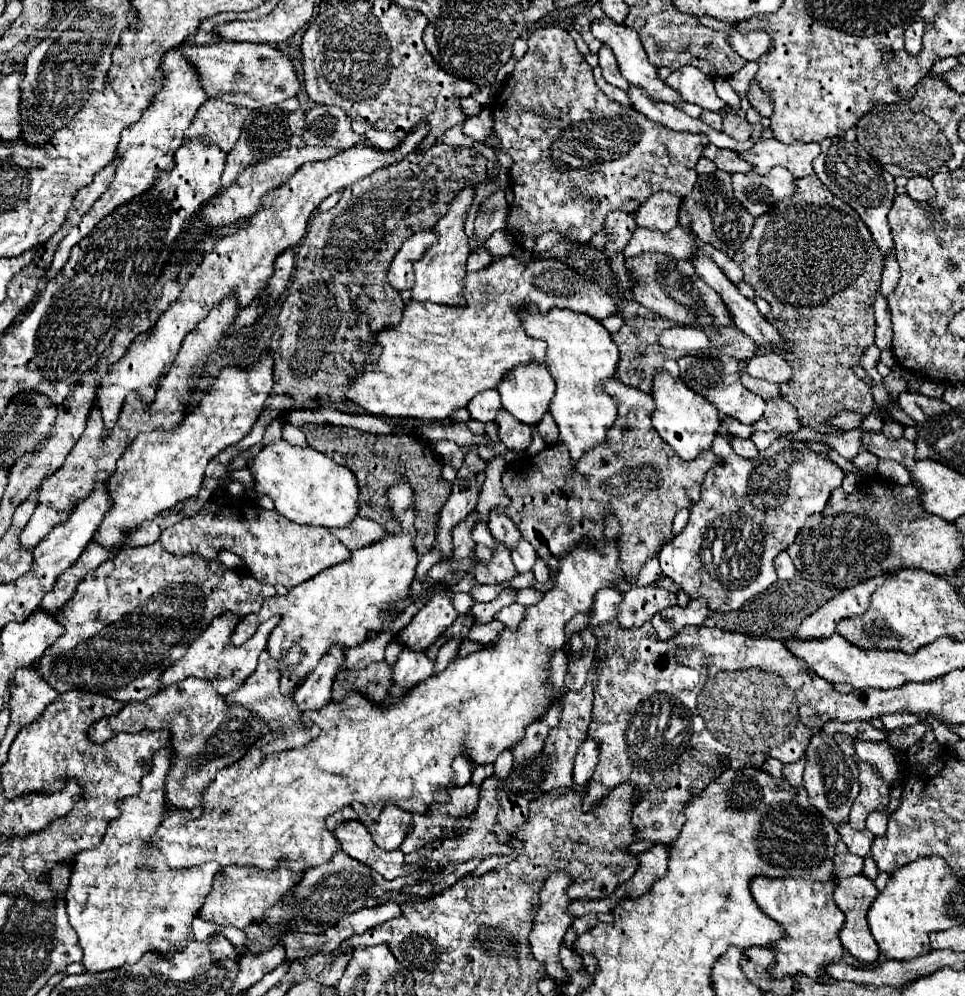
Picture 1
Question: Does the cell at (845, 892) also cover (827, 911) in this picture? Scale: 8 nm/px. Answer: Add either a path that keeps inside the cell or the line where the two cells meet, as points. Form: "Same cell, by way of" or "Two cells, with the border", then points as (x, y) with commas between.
Two cells, with the border (837, 881), (833, 899), (846, 917), (844, 927), (840, 932), (840, 940), (845, 950)

